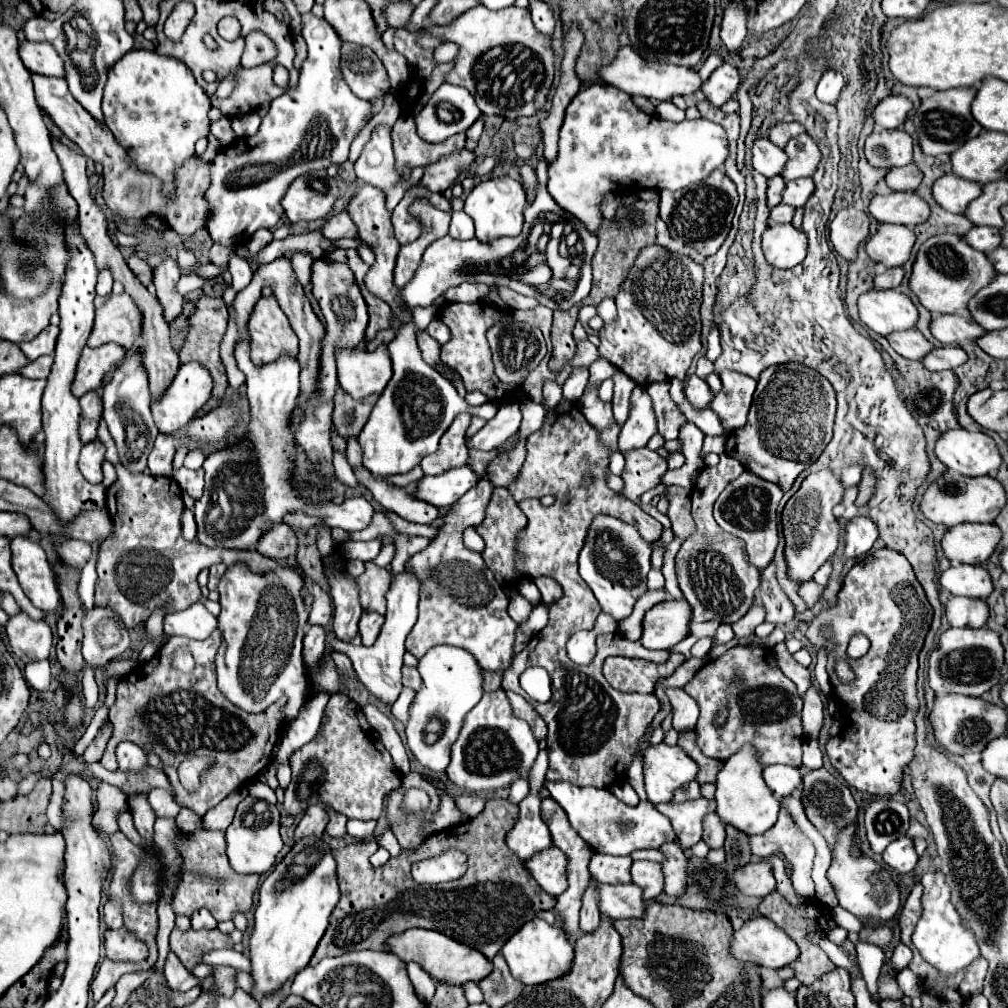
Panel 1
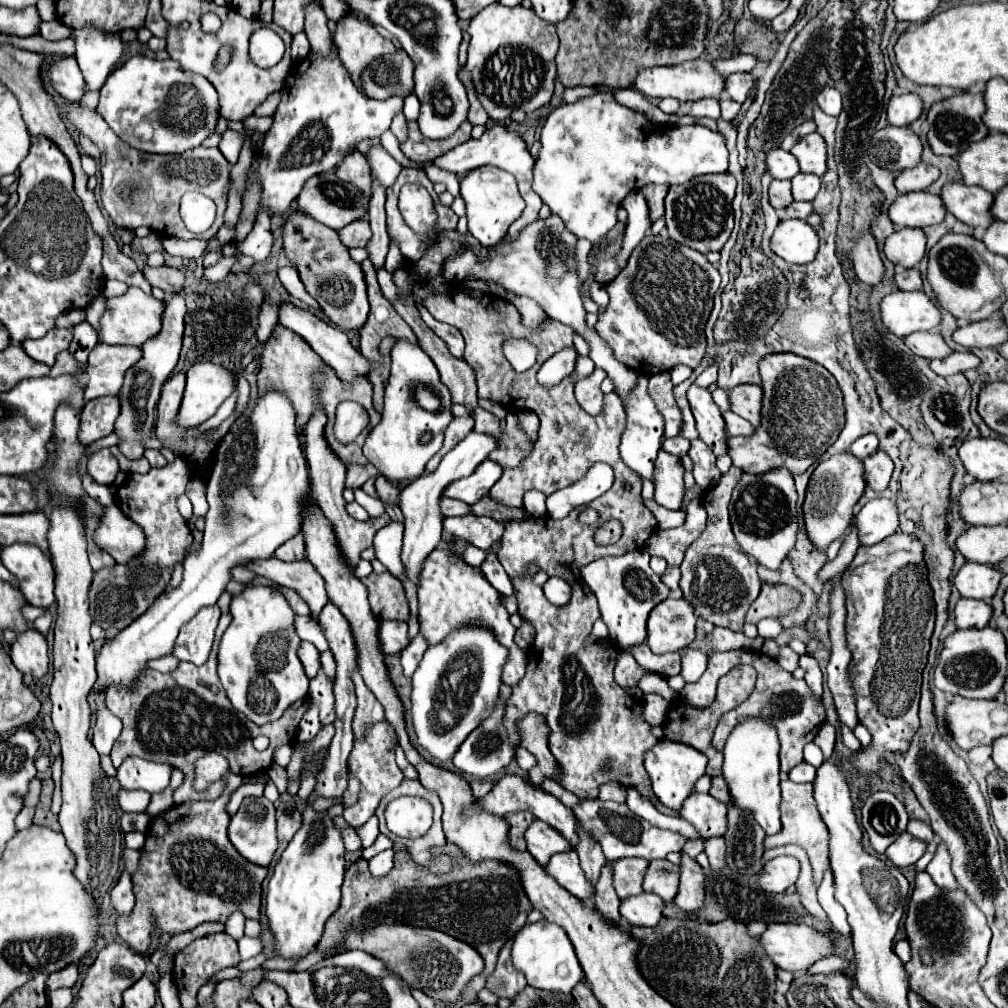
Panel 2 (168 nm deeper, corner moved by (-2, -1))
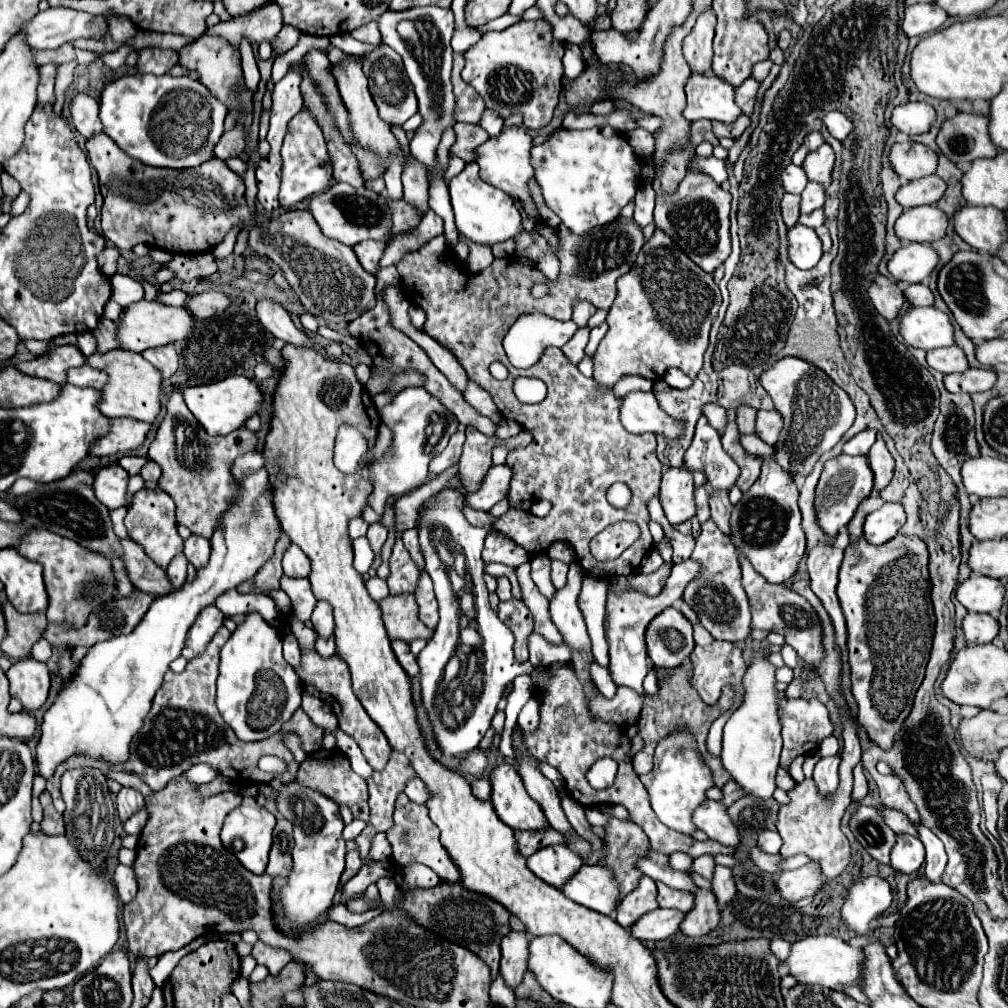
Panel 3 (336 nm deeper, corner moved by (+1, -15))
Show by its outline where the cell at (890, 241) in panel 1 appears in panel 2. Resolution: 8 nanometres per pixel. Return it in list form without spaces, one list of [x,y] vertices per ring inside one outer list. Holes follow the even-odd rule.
[[[901,228],[885,240],[883,252],[893,264],[913,268],[925,256],[925,244],[927,240],[921,228]]]

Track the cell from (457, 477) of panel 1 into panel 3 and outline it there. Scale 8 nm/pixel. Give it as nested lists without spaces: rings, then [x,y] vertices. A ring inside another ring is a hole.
[[[508,464],[492,466],[480,490],[466,496],[466,506],[472,506],[476,510],[490,510],[496,502],[508,496],[510,480],[512,480],[512,468]]]

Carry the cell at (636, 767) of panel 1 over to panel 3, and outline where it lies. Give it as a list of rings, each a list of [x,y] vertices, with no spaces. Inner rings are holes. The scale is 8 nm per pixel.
[[[706,800],[700,808],[694,812],[694,824],[704,830],[710,840],[716,840],[724,846],[738,846],[740,844],[740,834],[730,820],[726,806],[722,802]]]

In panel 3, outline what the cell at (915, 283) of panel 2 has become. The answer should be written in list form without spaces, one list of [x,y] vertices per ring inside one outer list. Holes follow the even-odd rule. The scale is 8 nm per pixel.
[[[910,284],[904,290],[904,296],[908,298],[912,306],[932,306],[934,304],[934,294],[924,284]]]

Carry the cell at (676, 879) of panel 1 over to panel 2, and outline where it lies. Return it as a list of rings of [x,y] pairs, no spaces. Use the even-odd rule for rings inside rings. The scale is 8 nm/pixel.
[[[681,852],[679,892],[673,902],[685,912],[695,912],[703,906],[703,868],[685,852]]]

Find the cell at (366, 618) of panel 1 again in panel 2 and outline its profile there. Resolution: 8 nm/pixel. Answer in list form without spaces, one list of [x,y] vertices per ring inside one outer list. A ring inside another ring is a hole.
[[[383,620],[379,622],[379,646],[383,654],[399,654],[409,644],[407,622]]]

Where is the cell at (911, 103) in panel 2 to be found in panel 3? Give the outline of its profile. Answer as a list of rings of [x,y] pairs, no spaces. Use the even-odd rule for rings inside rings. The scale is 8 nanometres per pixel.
[[[906,102],[896,106],[892,112],[892,124],[908,136],[928,132],[934,120],[936,110],[928,102]]]

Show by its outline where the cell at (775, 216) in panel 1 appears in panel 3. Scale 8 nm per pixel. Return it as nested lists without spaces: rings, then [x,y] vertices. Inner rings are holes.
[[[818,208],[818,210],[814,210],[814,212],[810,212],[810,214],[806,214],[806,216],[800,216],[800,224],[804,224],[804,226],[810,226],[810,228],[818,228],[818,226],[822,226],[824,224],[824,210],[822,208]]]

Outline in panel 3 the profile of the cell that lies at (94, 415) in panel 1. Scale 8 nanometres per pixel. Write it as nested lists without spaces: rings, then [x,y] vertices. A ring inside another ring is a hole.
[[[114,418],[110,434],[94,442],[90,456],[126,454],[130,450],[136,450],[138,446],[142,446],[148,430],[148,422],[136,422],[132,418]]]

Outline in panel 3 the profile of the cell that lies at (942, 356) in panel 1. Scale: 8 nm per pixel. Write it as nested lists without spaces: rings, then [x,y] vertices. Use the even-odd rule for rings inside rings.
[[[968,368],[962,374],[946,374],[944,376],[944,386],[948,392],[986,392],[994,386],[996,382],[996,372],[986,370],[986,368]]]

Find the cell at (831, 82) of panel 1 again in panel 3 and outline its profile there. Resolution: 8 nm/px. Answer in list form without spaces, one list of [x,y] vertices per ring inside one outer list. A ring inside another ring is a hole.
[[[828,112],[828,116],[824,116],[824,124],[838,140],[846,140],[854,130],[854,124],[842,112]]]

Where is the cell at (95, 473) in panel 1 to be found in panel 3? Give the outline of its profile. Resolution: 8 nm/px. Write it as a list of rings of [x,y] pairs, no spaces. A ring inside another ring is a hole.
[[[110,464],[98,470],[94,480],[94,492],[96,498],[102,500],[104,506],[110,510],[128,506],[128,472],[120,464]]]

